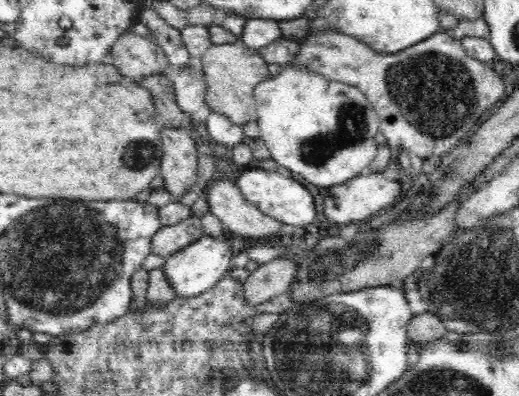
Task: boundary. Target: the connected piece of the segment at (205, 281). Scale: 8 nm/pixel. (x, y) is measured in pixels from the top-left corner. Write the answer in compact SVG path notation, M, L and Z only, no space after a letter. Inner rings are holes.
M204 234L198 241L186 245L184 249L180 249L166 259L166 263L163 265L164 275L177 297L196 297L214 287L227 275L233 263L230 241L229 234L218 235L218 237Z

